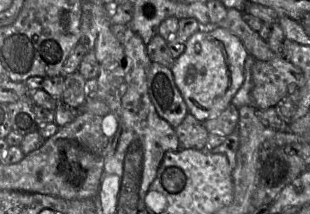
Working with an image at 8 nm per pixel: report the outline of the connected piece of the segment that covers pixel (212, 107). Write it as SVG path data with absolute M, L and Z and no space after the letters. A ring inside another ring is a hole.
M219 25L200 27L186 41L184 52L170 68L188 112L200 122L221 114L243 83L247 55L241 40L228 30Z

